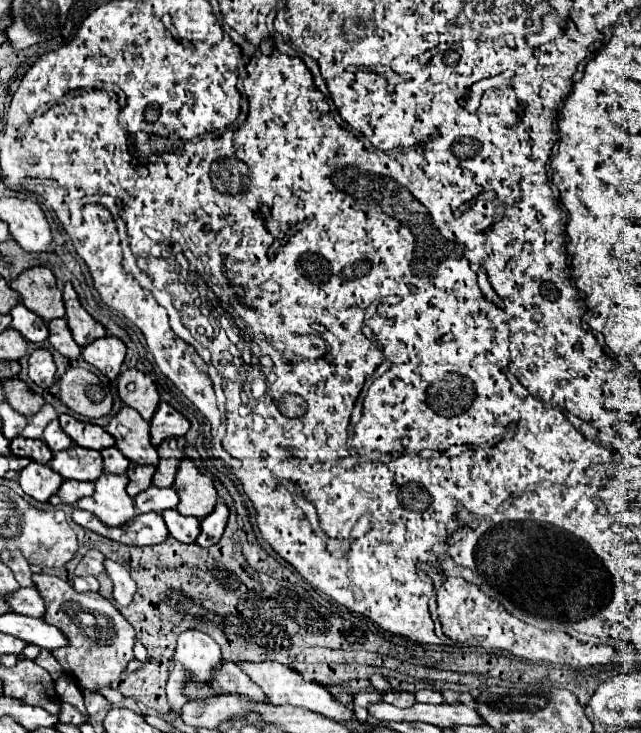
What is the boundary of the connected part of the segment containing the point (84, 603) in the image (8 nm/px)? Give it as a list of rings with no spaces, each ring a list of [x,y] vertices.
[[[32,575],[32,579],[38,591],[42,591],[42,597],[46,599],[44,619],[62,629],[62,633],[70,639],[70,647],[52,651],[64,671],[74,673],[78,685],[88,687],[90,691],[96,691],[98,687],[106,687],[116,681],[126,669],[128,661],[134,659],[134,627],[130,627],[130,623],[126,623],[120,611],[100,593],[82,595],[74,591],[70,583],[52,575]]]

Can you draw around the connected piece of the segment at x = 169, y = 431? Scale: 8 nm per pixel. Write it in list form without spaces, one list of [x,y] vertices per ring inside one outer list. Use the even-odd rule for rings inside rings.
[[[160,403],[154,417],[150,419],[150,443],[158,447],[168,437],[186,435],[188,429],[190,429],[190,423],[186,417],[182,417],[168,403]]]

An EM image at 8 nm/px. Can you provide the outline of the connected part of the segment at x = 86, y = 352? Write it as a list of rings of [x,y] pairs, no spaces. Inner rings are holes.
[[[112,335],[92,341],[82,349],[82,357],[86,363],[100,369],[102,375],[108,379],[116,379],[122,369],[122,361],[126,357],[126,345]]]

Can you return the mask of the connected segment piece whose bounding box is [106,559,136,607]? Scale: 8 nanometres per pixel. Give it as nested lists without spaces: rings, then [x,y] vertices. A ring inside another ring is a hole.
[[[106,561],[106,573],[110,575],[110,579],[114,581],[114,599],[122,605],[122,607],[126,607],[130,601],[132,601],[132,597],[134,597],[134,593],[136,593],[136,583],[134,583],[134,579],[130,577],[130,573],[122,567],[122,565],[118,565],[118,563],[114,563],[114,561]]]

